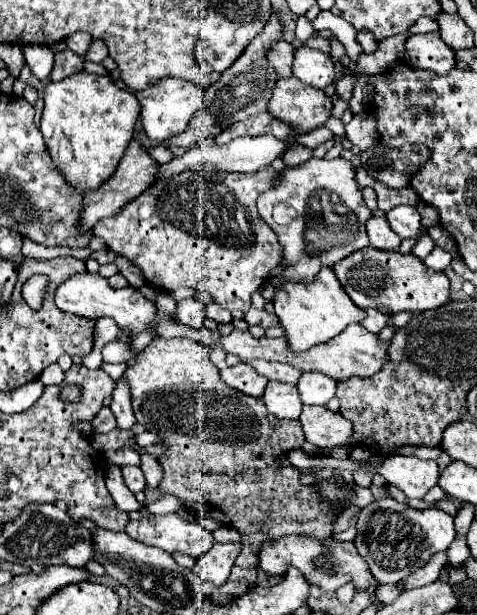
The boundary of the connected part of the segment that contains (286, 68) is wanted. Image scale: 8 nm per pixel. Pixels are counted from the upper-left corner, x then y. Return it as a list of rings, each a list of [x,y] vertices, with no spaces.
[[[278,41],[266,53],[266,61],[274,67],[278,77],[290,77],[292,75],[292,59],[294,59],[294,47],[286,41]]]

